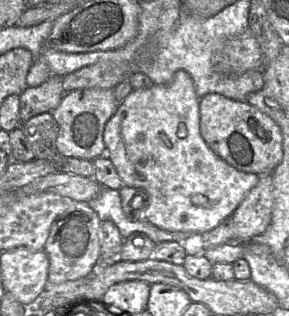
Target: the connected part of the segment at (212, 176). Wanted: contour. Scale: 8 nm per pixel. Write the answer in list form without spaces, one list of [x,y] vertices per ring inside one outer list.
[[[178,70],[174,74],[172,80],[167,84],[153,84],[150,88],[133,89],[133,91],[121,103],[119,103],[115,113],[107,121],[104,128],[103,139],[106,148],[105,156],[113,163],[123,185],[142,188],[148,193],[148,206],[145,210],[145,220],[167,231],[205,233],[214,229],[222,221],[233,214],[248,192],[256,186],[260,177],[254,173],[243,172],[235,169],[209,148],[200,133],[199,102],[200,98],[196,94],[191,76],[184,70]]]

